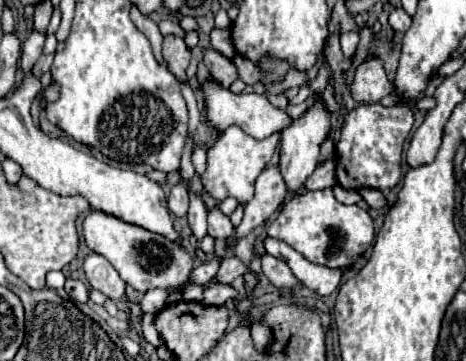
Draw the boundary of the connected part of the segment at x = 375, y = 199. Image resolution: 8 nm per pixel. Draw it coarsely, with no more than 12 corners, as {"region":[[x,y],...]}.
{"region":[[363,188],[363,196],[371,208],[381,210],[387,206],[385,198],[379,190]]}

